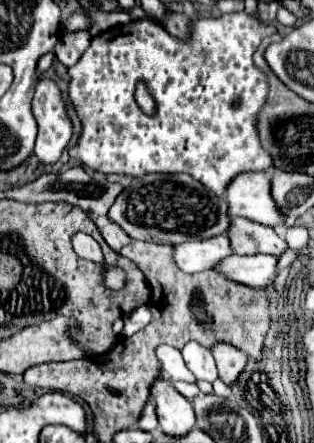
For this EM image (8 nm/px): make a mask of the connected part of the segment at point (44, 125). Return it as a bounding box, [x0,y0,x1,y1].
[33,79,73,163]

